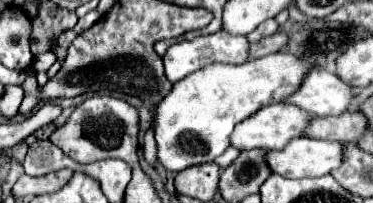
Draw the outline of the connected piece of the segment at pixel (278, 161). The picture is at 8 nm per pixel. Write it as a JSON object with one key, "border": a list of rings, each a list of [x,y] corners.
{"border":[[[297,137],[281,151],[269,151],[267,163],[273,173],[299,179],[329,175],[343,163],[343,143]]]}

